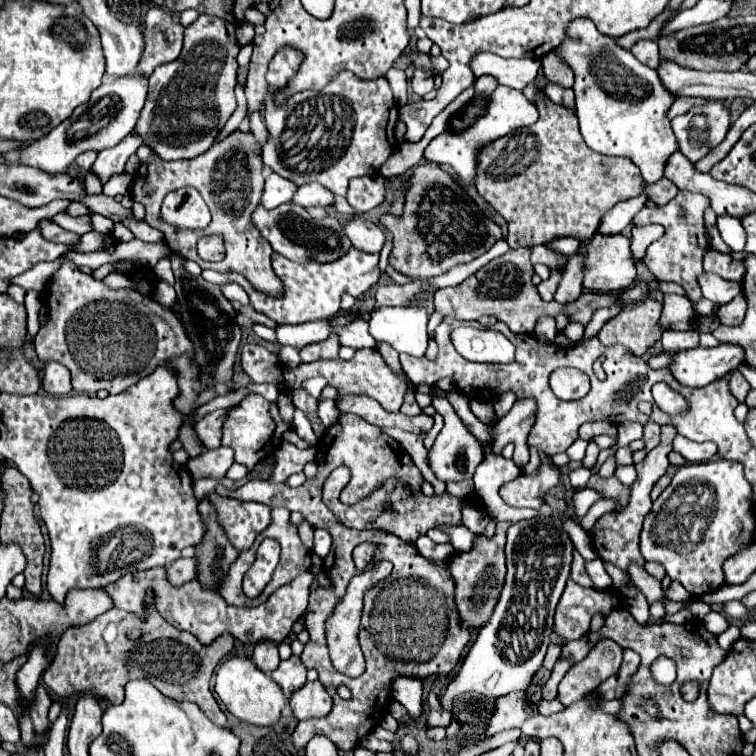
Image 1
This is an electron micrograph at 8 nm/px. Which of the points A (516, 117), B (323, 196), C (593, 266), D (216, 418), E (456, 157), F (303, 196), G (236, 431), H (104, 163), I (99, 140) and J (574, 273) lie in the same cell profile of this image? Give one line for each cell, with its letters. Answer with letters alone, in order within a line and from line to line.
A E
B F
C
D
G
H
I
J

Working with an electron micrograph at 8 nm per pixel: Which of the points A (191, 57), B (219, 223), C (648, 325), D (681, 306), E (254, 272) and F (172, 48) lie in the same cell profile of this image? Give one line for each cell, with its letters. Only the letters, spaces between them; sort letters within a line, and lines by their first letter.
A
B E
C
D
F

